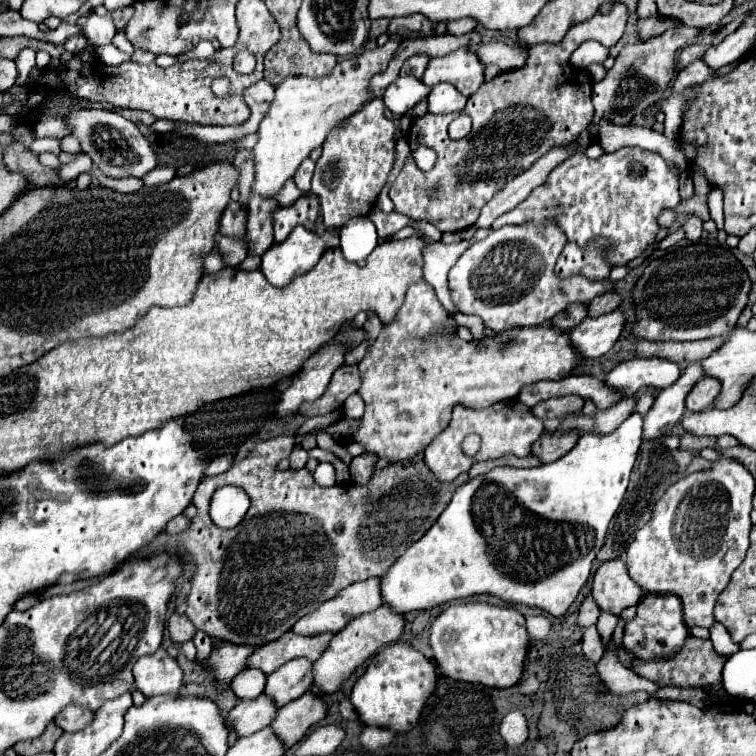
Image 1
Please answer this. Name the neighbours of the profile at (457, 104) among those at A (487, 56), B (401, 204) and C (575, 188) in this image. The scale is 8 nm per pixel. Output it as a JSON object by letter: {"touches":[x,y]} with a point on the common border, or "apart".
{"A":"apart","B":{"touches":[451,111]},"C":"apart"}

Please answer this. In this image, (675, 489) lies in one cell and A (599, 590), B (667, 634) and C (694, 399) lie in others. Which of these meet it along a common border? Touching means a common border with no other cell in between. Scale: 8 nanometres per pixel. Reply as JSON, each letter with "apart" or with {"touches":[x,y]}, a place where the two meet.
{"A":{"touches":[632,577]},"B":{"touches":[680,601]},"C":"apart"}

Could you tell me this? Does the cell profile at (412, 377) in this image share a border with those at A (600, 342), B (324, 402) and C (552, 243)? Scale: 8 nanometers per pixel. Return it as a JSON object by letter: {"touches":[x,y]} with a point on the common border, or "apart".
{"A":{"touches":[572,346]},"B":{"touches":[359,378]},"C":{"touches":[520,326]}}

